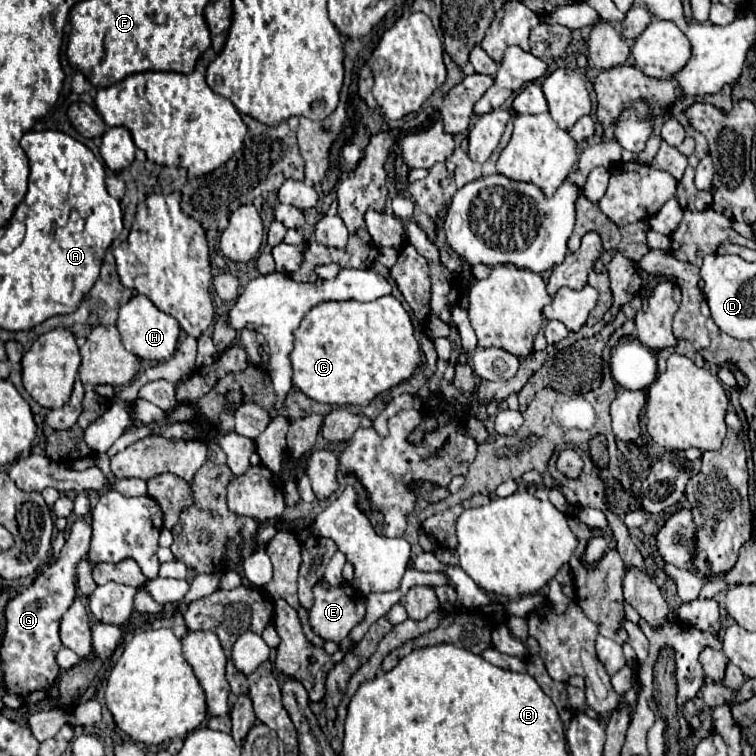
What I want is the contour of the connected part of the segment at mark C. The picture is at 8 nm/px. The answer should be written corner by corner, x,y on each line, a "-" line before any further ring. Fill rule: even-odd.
385,295
377,301
371,301
371,303
361,303
361,301
323,301
319,305
315,305
301,321
299,329
295,331
295,349
291,353
291,363
293,363
293,385
307,393
307,397
319,401
319,403
329,403
329,405
369,405
379,393
399,385
401,381
407,381
421,365
421,351
419,351
419,343
415,339
415,333
413,333
413,323
411,323
411,317
409,313
405,311
405,307
393,297
393,295

